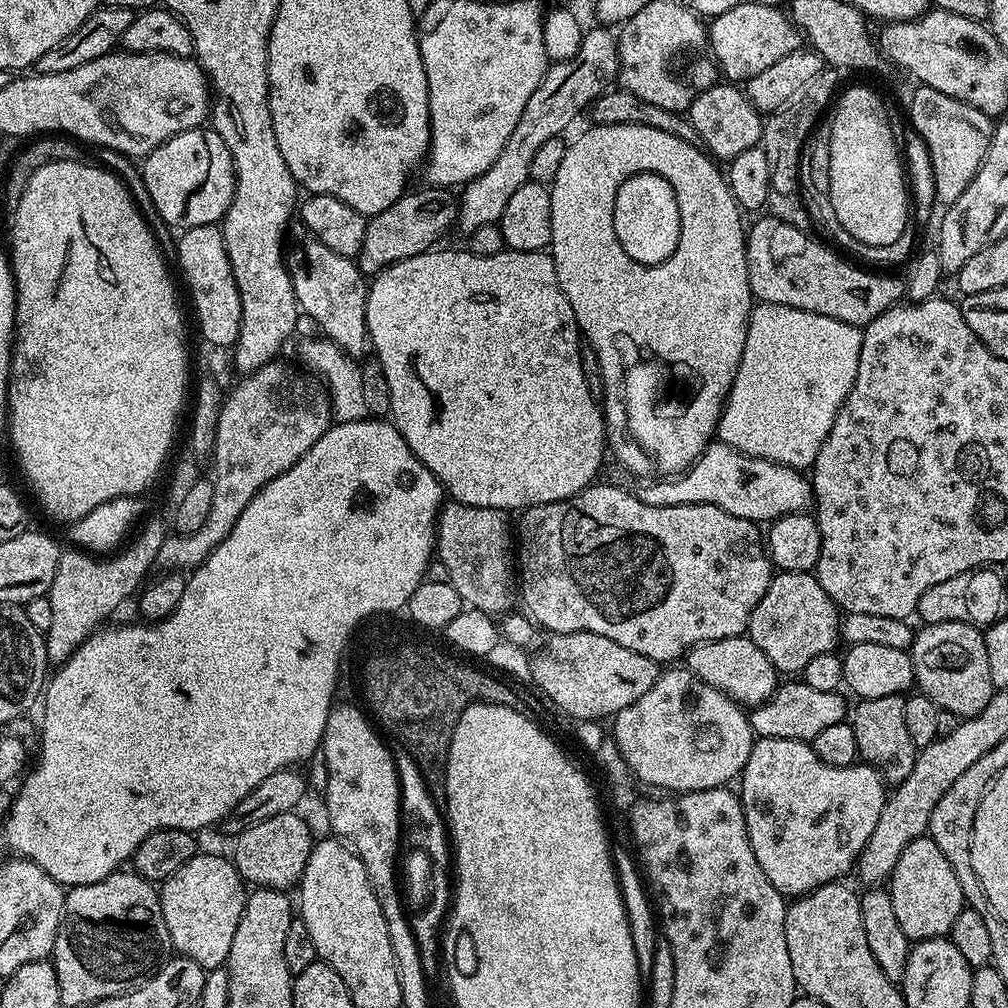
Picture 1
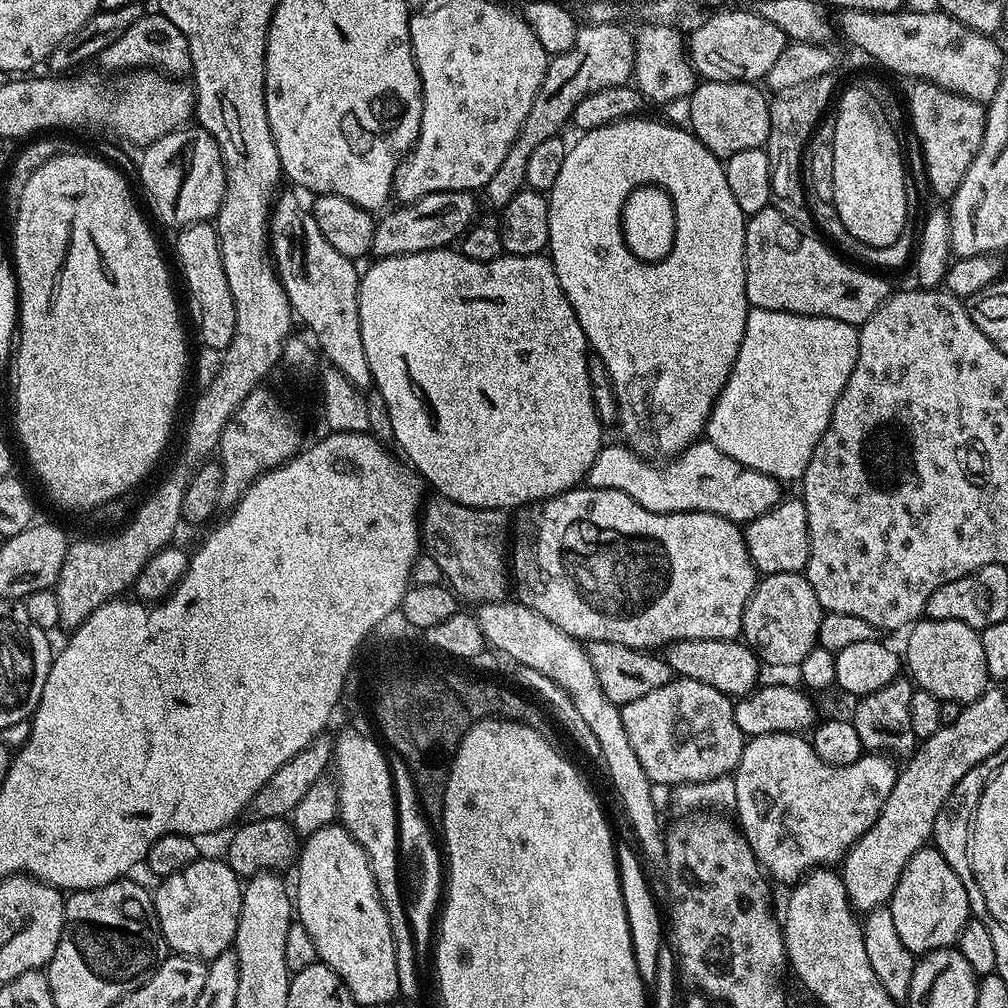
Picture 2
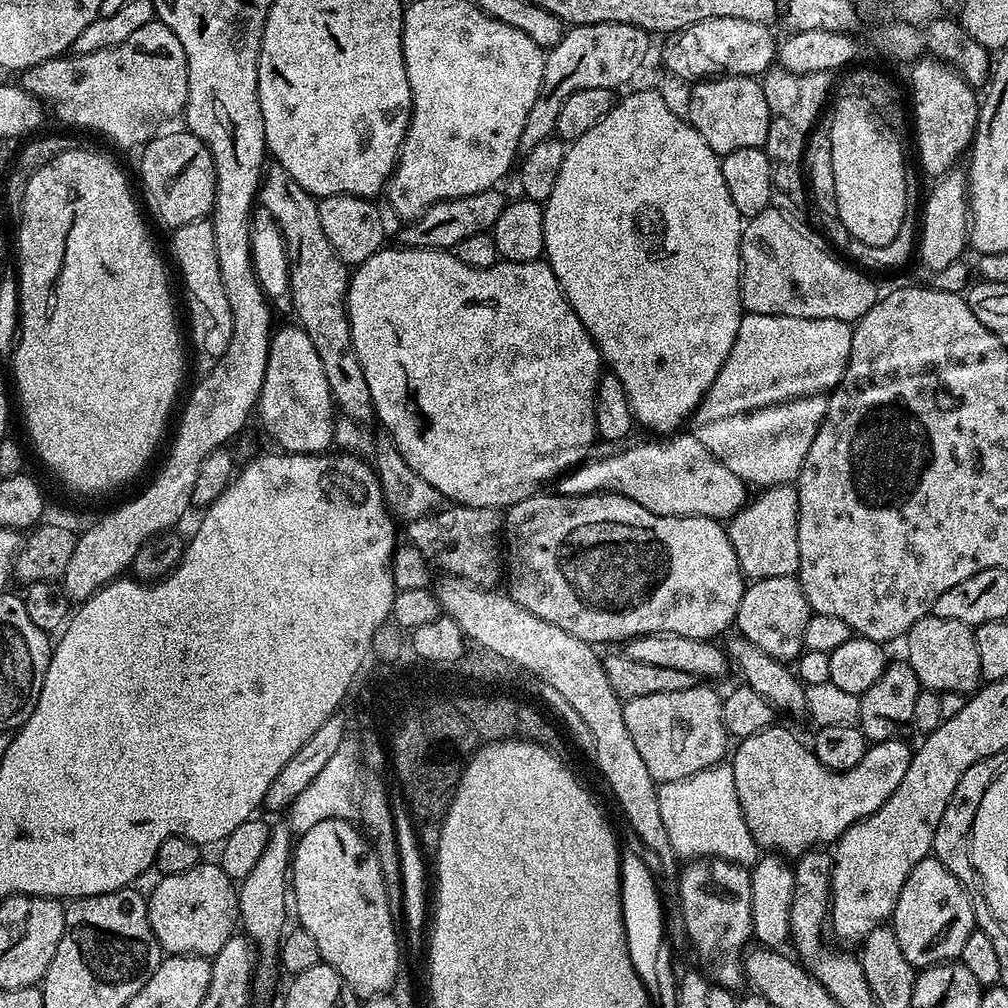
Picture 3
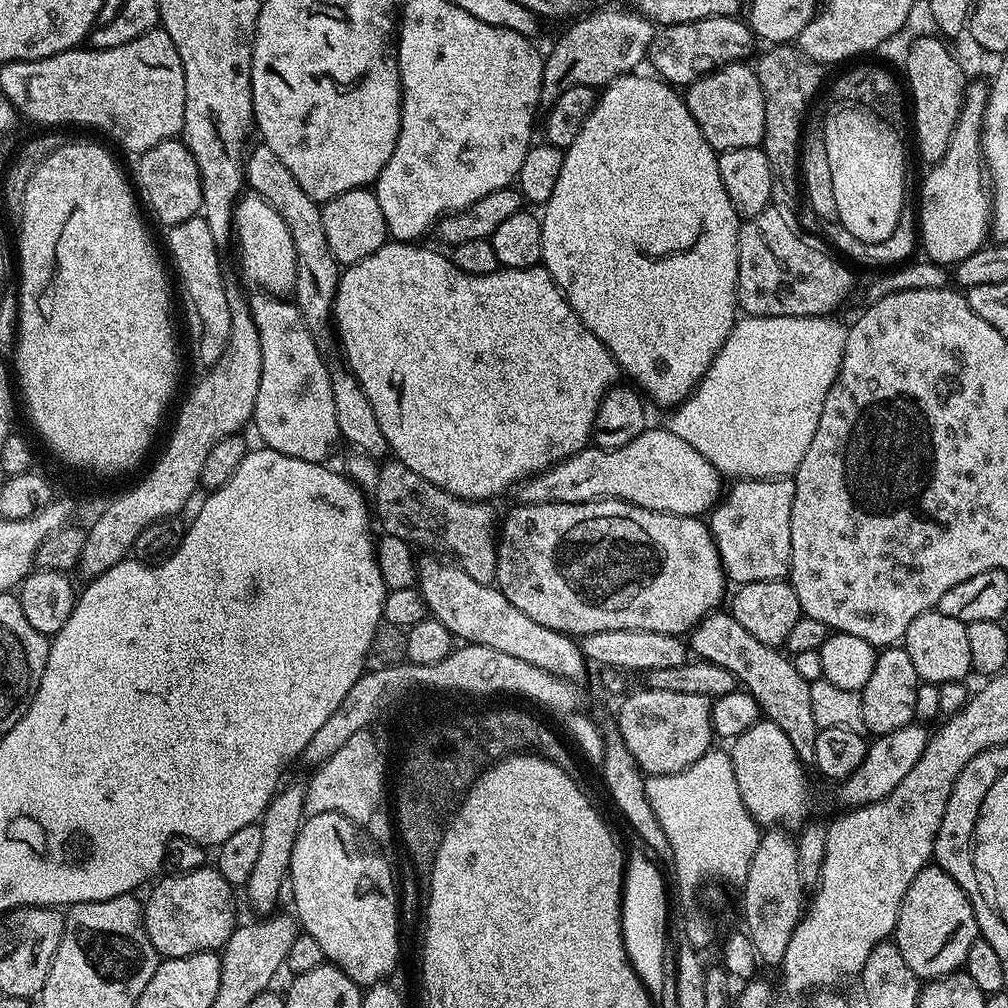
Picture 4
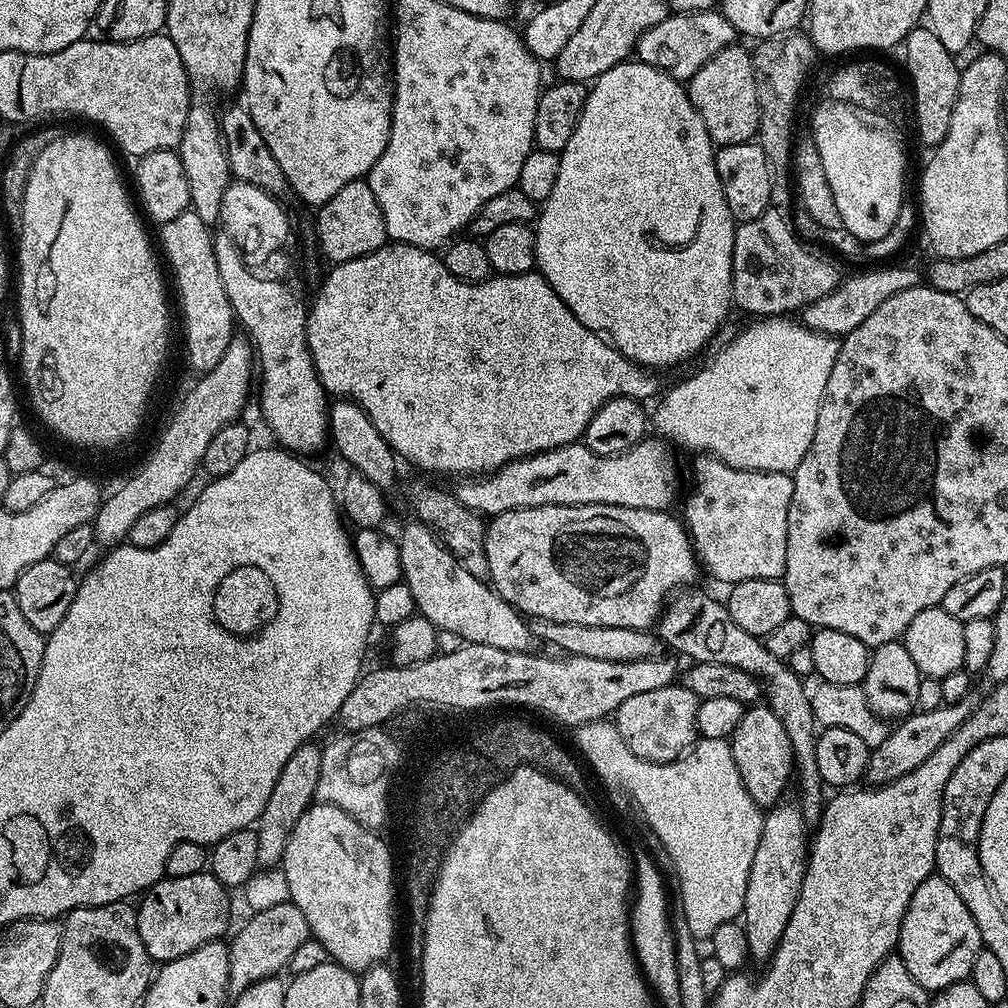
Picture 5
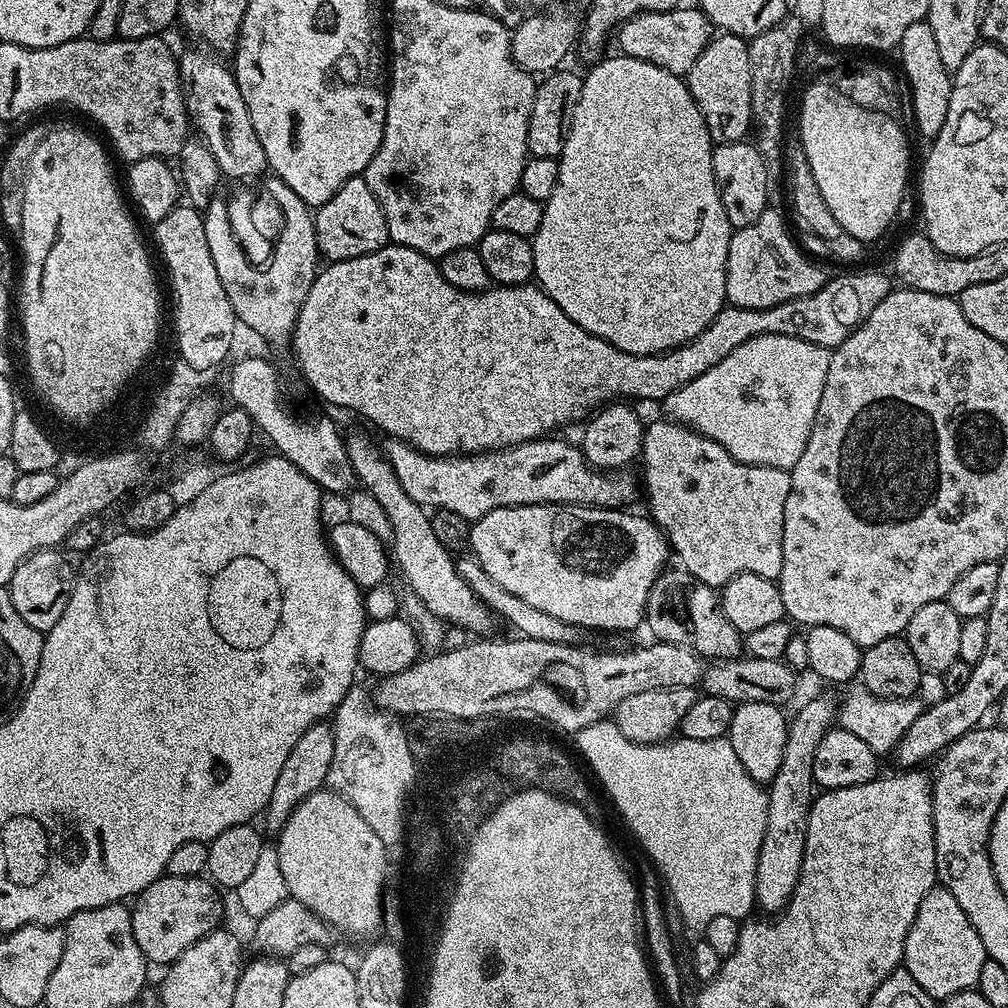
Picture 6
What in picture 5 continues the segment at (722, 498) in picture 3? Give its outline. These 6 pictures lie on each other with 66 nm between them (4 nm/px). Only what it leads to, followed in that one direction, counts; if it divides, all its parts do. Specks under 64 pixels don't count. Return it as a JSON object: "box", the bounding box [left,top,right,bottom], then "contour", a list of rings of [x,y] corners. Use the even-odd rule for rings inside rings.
{"box":[454,438,681,518],"contour":[[[643,438],[616,456],[595,453],[584,442],[523,456],[521,460],[512,460],[494,473],[461,483],[464,485],[455,489],[454,495],[462,502],[462,506],[484,518],[519,508],[583,504],[662,512],[671,509],[676,495],[677,500],[681,495],[680,472],[676,469],[675,458],[668,453],[669,445],[663,439],[651,439]]]}

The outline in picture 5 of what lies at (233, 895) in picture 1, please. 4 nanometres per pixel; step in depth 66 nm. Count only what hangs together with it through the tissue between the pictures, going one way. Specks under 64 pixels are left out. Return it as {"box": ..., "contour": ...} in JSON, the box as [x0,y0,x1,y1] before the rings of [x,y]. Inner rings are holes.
{"box":[136,871,232,962],"contour":[[[211,871],[189,874],[187,878],[165,876],[143,893],[144,901],[136,908],[136,935],[142,938],[148,955],[156,962],[167,962],[174,958],[182,958],[190,954],[190,950],[198,950],[198,946],[209,944],[211,940],[219,940],[225,934],[228,923],[232,920],[232,900],[229,889],[225,888]]]}

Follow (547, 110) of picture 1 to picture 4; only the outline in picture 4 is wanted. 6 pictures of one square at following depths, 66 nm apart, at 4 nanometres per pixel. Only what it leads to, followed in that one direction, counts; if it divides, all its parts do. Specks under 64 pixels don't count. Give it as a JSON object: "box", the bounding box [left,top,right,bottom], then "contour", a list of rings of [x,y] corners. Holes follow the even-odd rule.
{"box":[541,8,657,105],"contour":[[[600,8],[589,16],[581,15],[581,20],[573,28],[566,29],[557,38],[552,53],[543,57],[541,105],[553,104],[558,94],[570,90],[570,86],[581,84],[595,89],[607,86],[619,76],[635,73],[639,69],[636,67],[645,63],[648,47],[656,37],[657,29],[652,21],[628,8]]]}

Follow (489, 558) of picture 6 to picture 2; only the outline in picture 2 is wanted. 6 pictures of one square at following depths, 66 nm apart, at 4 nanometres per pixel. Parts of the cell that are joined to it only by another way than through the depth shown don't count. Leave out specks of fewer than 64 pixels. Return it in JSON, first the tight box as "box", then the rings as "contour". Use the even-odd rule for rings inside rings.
{"box":[510,486,758,650],"contour":[[[577,486],[568,492],[551,496],[548,500],[526,504],[515,516],[510,528],[510,580],[514,585],[515,599],[573,639],[581,642],[605,640],[637,650],[660,650],[678,640],[734,640],[741,635],[742,618],[748,599],[756,590],[758,573],[748,553],[741,525],[733,520],[705,512],[654,514],[638,506],[638,502],[634,502],[634,498],[630,498],[625,492],[587,486]]]}

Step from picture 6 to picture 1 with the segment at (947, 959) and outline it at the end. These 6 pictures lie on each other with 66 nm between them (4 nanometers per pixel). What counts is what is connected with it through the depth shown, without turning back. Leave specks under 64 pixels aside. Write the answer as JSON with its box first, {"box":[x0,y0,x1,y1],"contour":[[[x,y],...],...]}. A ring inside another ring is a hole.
{"box":[886,834,966,942],"contour":[[[928,834],[914,838],[914,842],[910,842],[906,850],[898,854],[898,862],[886,887],[890,894],[890,902],[894,902],[898,926],[902,926],[902,934],[906,934],[909,942],[947,937],[954,926],[954,918],[958,918],[958,914],[966,907],[966,897],[958,882],[958,874],[954,874],[954,866],[950,866],[950,858],[946,858],[942,850],[938,850],[938,842],[934,842]]]}

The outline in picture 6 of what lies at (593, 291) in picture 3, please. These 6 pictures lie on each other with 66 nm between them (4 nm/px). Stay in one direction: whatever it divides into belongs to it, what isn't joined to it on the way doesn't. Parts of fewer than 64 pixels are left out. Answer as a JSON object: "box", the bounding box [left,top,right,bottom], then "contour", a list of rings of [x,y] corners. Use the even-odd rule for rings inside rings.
{"box":[531,54,734,356],"contour":[[[623,54],[615,55],[610,57],[609,60],[602,61],[601,64],[594,65],[589,70],[588,76],[586,72],[586,75],[583,77],[584,85],[582,86],[582,94],[572,111],[570,127],[567,129],[564,137],[562,154],[558,158],[560,162],[558,166],[558,186],[554,186],[554,194],[550,194],[550,198],[543,201],[544,213],[542,214],[542,226],[538,226],[535,236],[531,237],[532,253],[534,254],[534,280],[539,287],[543,288],[546,295],[554,298],[554,302],[558,302],[558,306],[562,306],[562,310],[566,310],[566,318],[578,322],[578,326],[582,326],[582,330],[586,330],[590,334],[594,334],[598,338],[610,342],[615,348],[622,350],[626,354],[659,356],[661,352],[669,352],[672,348],[680,348],[684,344],[691,342],[698,334],[702,334],[702,330],[706,330],[706,326],[710,326],[716,320],[716,315],[726,307],[728,298],[726,294],[726,254],[730,250],[730,238],[734,229],[730,218],[726,218],[726,210],[722,210],[722,198],[718,194],[718,186],[714,178],[714,170],[712,169],[712,150],[714,145],[710,134],[706,130],[706,122],[702,118],[702,114],[690,94],[687,83],[681,77],[670,74],[650,62],[642,62],[633,56]]]}

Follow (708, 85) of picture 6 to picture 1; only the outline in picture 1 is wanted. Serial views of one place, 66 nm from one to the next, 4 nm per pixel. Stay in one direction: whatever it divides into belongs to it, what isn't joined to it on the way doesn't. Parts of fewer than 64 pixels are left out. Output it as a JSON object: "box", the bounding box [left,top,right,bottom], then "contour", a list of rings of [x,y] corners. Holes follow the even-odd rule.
{"box":[686,82,765,162],"contour":[[[717,82],[702,90],[686,115],[694,130],[698,130],[708,155],[720,162],[738,158],[738,154],[757,147],[764,138],[765,117],[748,100],[747,91],[732,82]]]}

